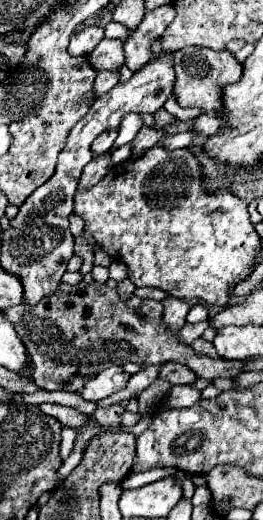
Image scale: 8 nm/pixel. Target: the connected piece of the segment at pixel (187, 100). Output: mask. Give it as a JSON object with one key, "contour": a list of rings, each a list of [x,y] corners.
{"contour":[[[183,49],[173,55],[175,65],[175,99],[181,107],[199,107],[203,113],[219,113],[223,105],[223,87],[241,79],[241,63],[227,51]]]}

